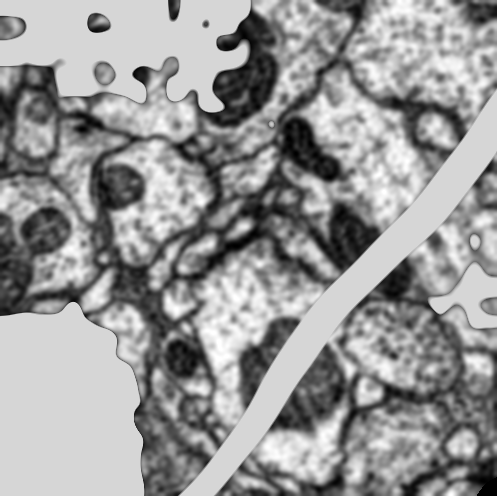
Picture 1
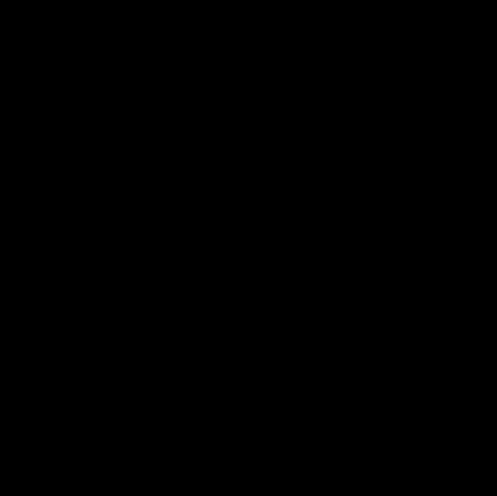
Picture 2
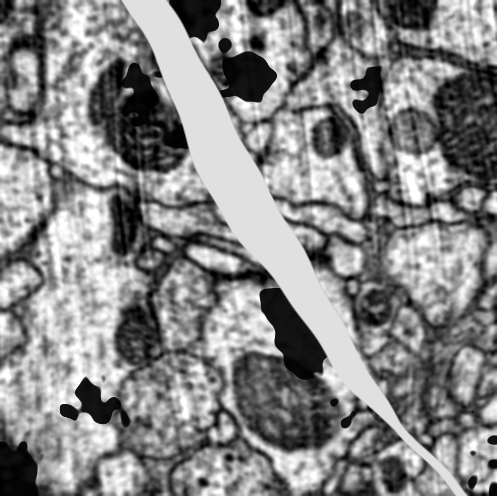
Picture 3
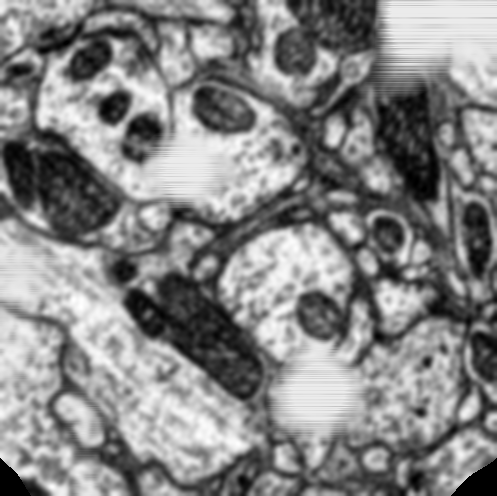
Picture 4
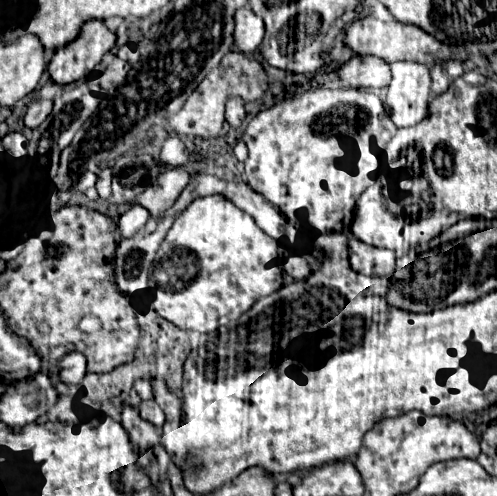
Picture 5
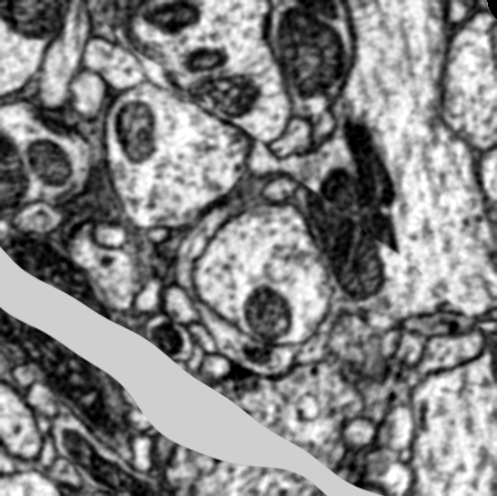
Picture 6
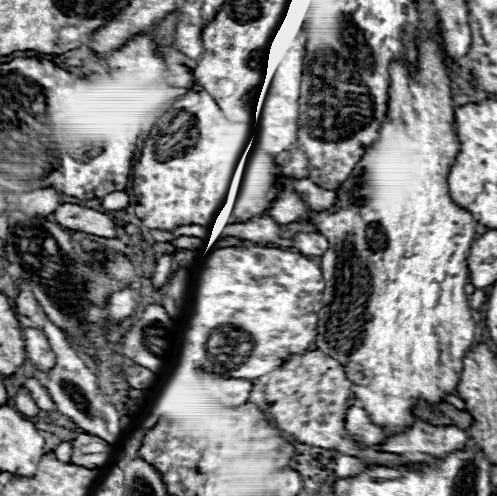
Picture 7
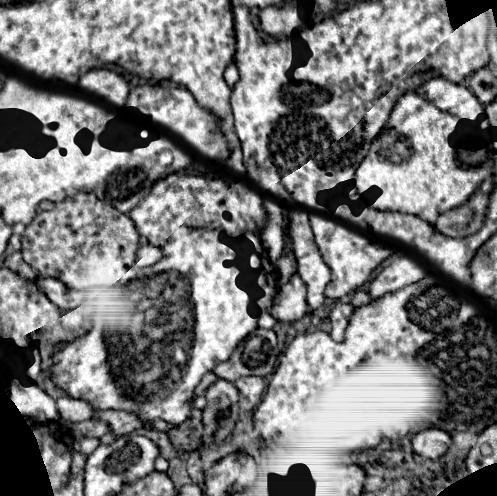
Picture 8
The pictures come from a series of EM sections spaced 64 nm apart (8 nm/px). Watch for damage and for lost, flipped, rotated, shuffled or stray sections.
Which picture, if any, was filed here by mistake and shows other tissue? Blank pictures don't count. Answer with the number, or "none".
none

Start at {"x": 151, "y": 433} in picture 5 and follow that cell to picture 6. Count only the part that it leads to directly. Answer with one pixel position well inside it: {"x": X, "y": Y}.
{"x": 445, "y": 353}

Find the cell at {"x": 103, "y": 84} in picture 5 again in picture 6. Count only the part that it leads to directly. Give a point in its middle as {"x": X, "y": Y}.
{"x": 41, "y": 398}

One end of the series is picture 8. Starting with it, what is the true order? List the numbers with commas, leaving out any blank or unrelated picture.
8, 3, 1, 7, 4, 6, 5

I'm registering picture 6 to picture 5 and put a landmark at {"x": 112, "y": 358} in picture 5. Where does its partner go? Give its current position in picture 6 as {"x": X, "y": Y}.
{"x": 347, "y": 384}

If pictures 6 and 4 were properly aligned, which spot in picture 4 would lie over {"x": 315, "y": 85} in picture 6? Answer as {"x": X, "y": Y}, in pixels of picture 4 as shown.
{"x": 93, "y": 210}

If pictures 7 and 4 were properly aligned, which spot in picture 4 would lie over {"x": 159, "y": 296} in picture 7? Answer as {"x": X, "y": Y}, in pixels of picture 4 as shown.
{"x": 352, "y": 203}

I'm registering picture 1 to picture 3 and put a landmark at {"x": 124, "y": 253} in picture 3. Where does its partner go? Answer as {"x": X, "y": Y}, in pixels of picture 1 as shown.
{"x": 324, "y": 175}

